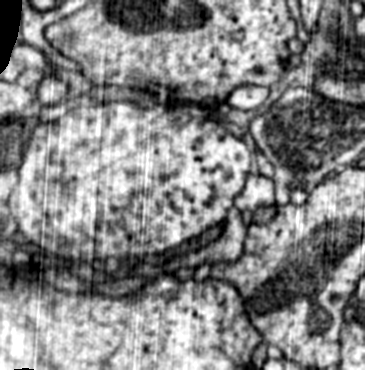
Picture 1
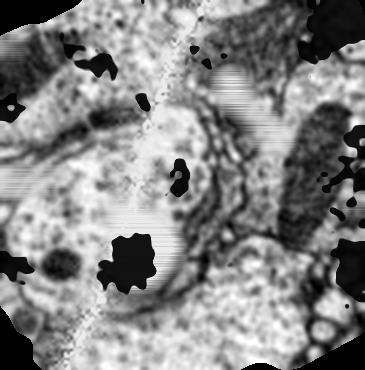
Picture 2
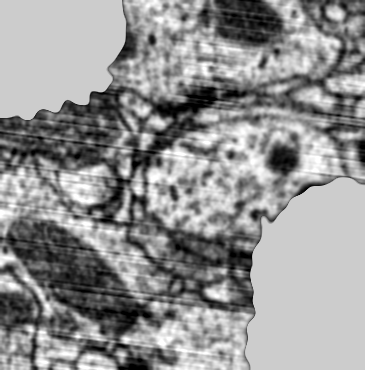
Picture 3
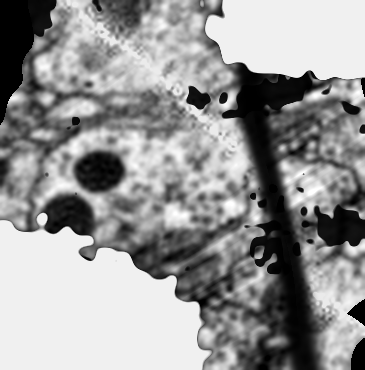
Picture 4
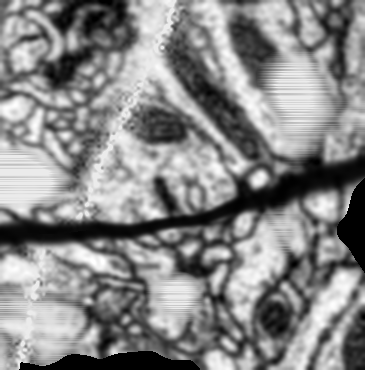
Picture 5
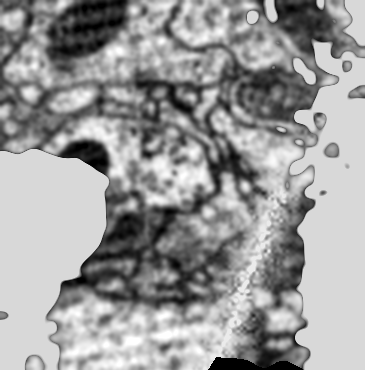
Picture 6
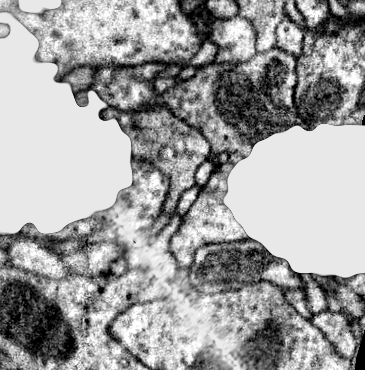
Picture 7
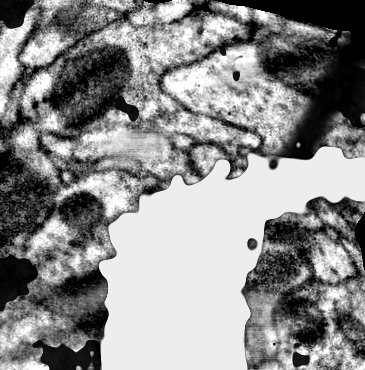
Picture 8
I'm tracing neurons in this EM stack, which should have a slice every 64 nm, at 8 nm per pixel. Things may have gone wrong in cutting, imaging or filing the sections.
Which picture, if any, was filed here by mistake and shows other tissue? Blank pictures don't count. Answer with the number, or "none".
5

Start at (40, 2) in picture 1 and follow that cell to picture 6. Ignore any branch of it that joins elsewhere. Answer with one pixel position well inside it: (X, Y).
(16, 18)

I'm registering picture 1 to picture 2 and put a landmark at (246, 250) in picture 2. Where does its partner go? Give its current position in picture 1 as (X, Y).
(207, 295)

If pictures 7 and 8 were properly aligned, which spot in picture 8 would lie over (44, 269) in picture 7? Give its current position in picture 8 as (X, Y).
(100, 134)

